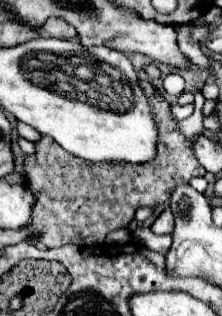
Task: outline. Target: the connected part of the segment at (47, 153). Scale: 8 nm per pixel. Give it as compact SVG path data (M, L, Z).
M143 79L141 89L145 91L159 121L159 153L155 161L143 165L87 163L63 151L63 147L59 147L51 137L37 141L37 153L27 155L25 187L31 187L37 197L33 207L33 223L29 227L39 233L41 245L101 245L107 233L127 227L139 207L157 207L167 203L175 185L189 183L193 177L205 175L205 169L193 153L193 143L199 135L189 139L179 131L179 121L173 117L165 95L159 93L153 83Z

